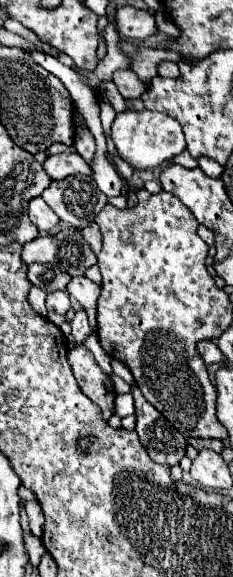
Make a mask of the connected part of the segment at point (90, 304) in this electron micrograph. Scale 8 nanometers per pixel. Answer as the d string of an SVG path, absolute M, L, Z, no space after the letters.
M73 277L67 285L67 291L71 297L75 297L83 309L89 315L89 325L93 327L93 331L97 331L97 297L99 297L99 285L93 283L87 277Z

